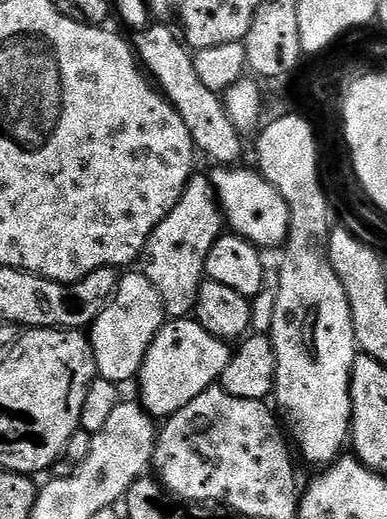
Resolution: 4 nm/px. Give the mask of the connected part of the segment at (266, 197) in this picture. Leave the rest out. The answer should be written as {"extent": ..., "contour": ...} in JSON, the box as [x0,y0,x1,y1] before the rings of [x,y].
{"extent":[213,167,291,251],"contour":[[[219,167],[213,173],[215,194],[219,197],[219,207],[223,210],[230,232],[252,241],[263,251],[268,251],[274,245],[282,246],[291,226],[291,215],[285,199],[262,173],[254,168],[239,168],[243,167]]]}

